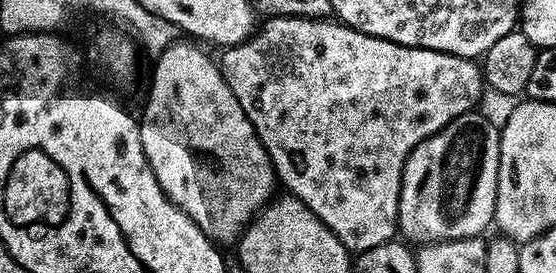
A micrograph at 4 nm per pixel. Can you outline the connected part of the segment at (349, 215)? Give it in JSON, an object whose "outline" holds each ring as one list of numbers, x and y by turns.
{"outline":[[269,16,266,21,262,28,260,25,242,44,228,45,222,51,225,53,219,56,219,67,227,86,231,86,231,94,239,98,239,106,243,106,243,114,247,114,251,126,255,126,261,144,267,150,269,160,273,164,276,179,280,183,282,180,289,187,286,189,301,199,334,232,339,242,350,253,360,254,380,244,386,244,399,232,397,227,399,190,403,178,403,166,411,150,415,150,419,142,431,138,431,134,443,130,443,126,447,126,455,118,459,118,465,112,472,112,478,107,477,103,481,100,481,88,483,89,482,65,476,59,467,56,456,56,426,48,412,48,383,38,368,36,333,18,312,20,306,16]]}

